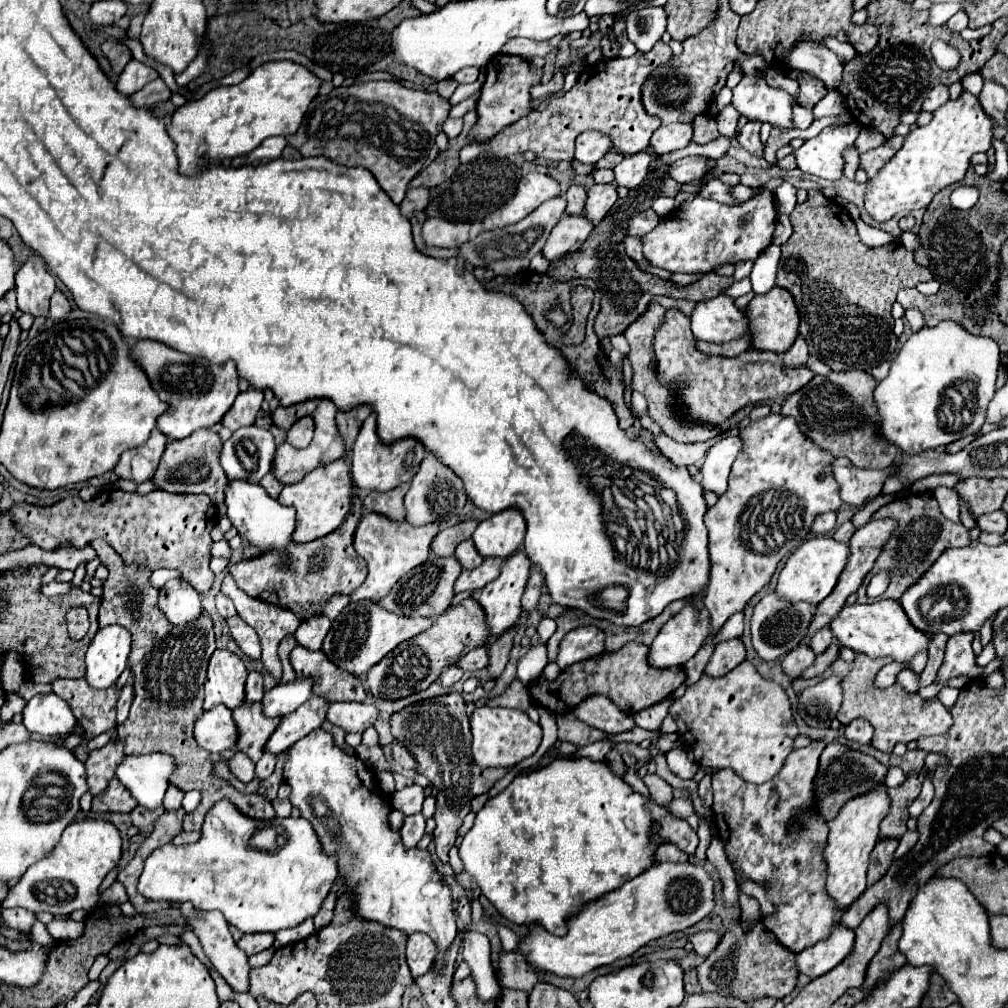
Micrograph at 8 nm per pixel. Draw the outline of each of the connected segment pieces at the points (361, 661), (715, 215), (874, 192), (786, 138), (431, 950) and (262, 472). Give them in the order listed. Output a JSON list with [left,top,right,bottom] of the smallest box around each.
[[322,600,434,676],[644,188,776,272],[864,90,994,222],[764,126,800,164],[406,932,438,978],[220,424,276,484]]

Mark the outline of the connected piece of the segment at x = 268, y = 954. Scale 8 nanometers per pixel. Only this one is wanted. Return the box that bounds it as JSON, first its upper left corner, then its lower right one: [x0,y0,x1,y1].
[248,946,274,968]

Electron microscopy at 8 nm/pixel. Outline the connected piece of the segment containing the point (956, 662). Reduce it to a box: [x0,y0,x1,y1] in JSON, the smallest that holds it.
[934,632,1002,684]

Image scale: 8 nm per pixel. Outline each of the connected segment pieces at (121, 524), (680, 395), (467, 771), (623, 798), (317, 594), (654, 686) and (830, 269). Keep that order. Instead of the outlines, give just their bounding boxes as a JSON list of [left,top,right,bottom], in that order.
[[8,490,218,594],[654,308,814,426],[390,692,512,862],[460,758,656,936],[230,488,366,618],[530,642,686,714],[776,190,934,372]]

